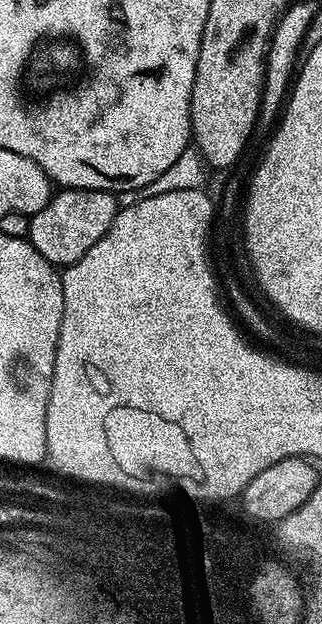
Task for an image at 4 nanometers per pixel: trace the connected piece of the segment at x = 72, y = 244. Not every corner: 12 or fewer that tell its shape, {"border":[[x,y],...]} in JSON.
{"border":[[61,188],[29,217],[28,241],[55,266],[111,230],[112,192]]}

